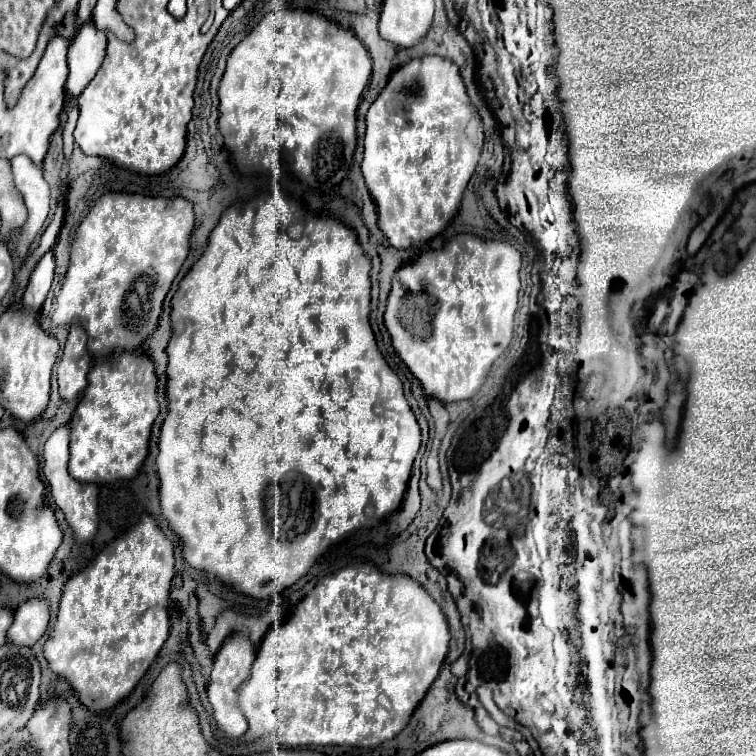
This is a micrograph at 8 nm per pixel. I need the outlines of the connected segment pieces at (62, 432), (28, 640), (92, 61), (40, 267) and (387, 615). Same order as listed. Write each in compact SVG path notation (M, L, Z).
M62 425L58 427L48 441L44 443L44 477L50 485L50 493L54 499L54 505L64 513L70 529L74 531L74 537L78 543L92 541L98 529L98 485L88 485L88 483L78 483L76 479L70 477L68 473L68 437L70 437L70 427Z
M28 599L24 601L14 615L14 623L8 629L8 639L18 645L32 647L48 629L50 613L46 599Z
M92 23L80 25L78 33L74 35L68 51L70 75L66 81L66 91L70 97L78 97L88 81L96 75L106 51L106 39Z
M48 251L34 267L32 275L30 275L30 281L28 281L28 287L24 291L24 297L22 297L22 305L26 309L34 309L38 311L50 291L50 285L52 285L52 277L54 277L54 267L56 267L56 261L54 261L54 255L52 251Z
M356 561L354 565L348 565L326 575L318 585L296 605L294 615L284 623L268 631L262 645L258 647L256 661L252 665L250 679L240 689L240 705L244 711L244 717L248 719L248 725L252 731L260 731L264 737L268 737L274 743L286 745L286 747L302 747L302 745L352 745L352 747L378 747L382 741L394 739L410 721L414 709L424 699L426 691L438 677L442 663L448 653L448 641L450 631L446 617L440 609L440 605L434 601L434 597L412 577L404 573L382 573L376 565L370 561Z

